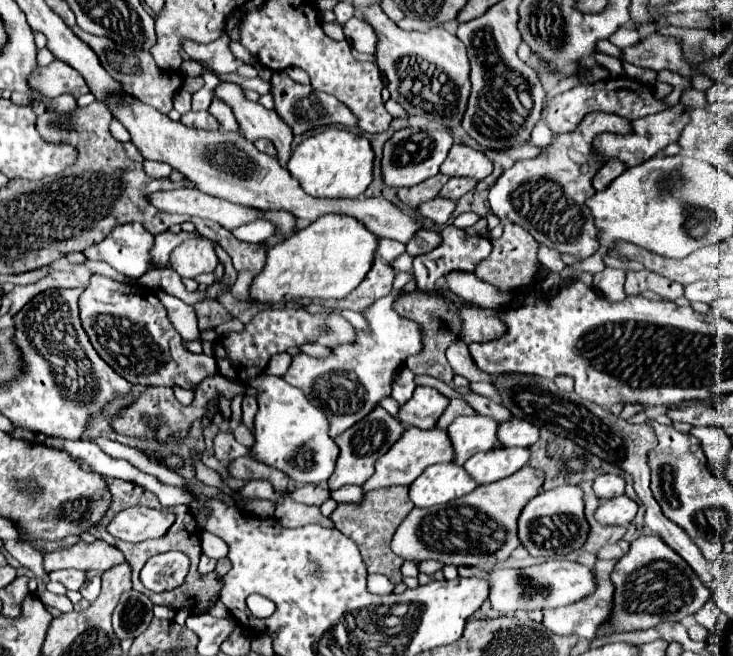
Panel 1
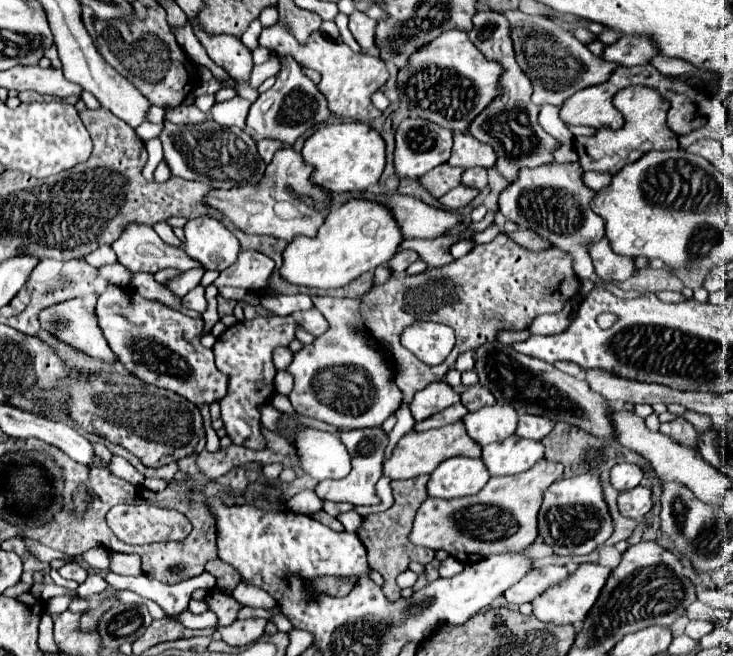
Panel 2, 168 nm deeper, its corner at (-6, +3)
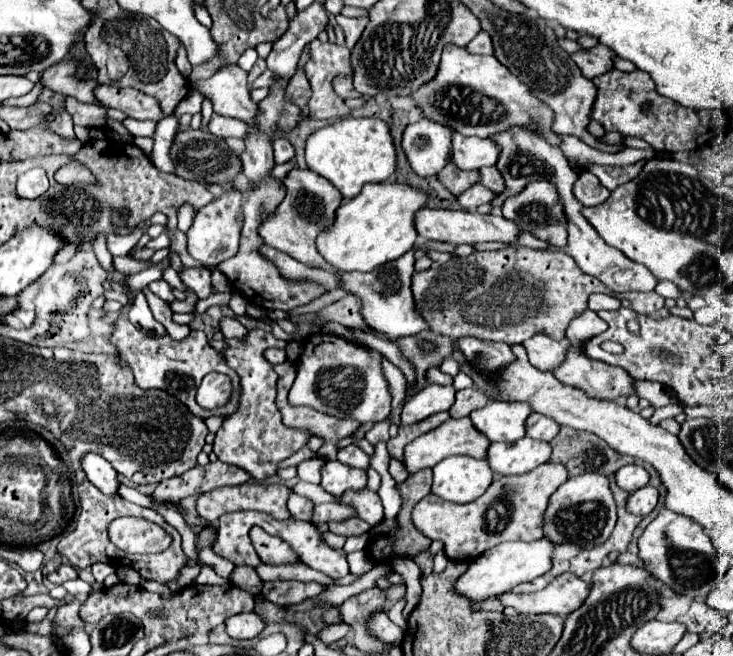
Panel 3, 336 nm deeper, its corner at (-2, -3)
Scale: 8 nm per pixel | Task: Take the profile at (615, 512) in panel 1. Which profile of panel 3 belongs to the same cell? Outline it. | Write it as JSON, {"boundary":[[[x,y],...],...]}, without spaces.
{"boundary":[[[646,484],[644,488],[630,494],[626,508],[628,508],[628,512],[634,512],[638,516],[646,516],[646,514],[650,514],[654,510],[656,502],[658,502],[658,490],[654,486]]]}

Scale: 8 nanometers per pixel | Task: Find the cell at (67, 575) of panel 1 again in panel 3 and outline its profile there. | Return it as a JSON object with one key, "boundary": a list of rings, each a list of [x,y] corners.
{"boundary":[[[60,564],[56,572],[48,574],[48,580],[54,582],[54,584],[62,584],[62,582],[66,582],[66,580],[74,580],[74,578],[78,578],[78,574],[76,574],[74,566],[70,566],[70,564]]]}

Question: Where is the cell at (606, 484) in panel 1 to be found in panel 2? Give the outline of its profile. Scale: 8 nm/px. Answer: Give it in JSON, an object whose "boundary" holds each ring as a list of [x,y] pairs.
{"boundary":[[[616,464],[610,470],[610,484],[618,492],[636,488],[640,484],[640,480],[642,480],[642,470],[634,464]]]}

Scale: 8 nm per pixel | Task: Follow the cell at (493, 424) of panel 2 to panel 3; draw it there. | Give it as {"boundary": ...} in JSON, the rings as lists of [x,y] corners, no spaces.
{"boundary":[[[494,402],[470,414],[474,426],[488,436],[490,442],[514,442],[526,436],[526,418],[532,408],[528,402]]]}

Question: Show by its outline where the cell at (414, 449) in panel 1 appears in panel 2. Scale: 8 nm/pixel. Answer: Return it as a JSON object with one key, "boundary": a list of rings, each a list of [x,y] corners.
{"boundary":[[[454,422],[450,426],[438,428],[438,430],[410,430],[404,434],[398,444],[392,450],[392,456],[384,460],[382,464],[382,474],[388,476],[390,480],[404,480],[404,478],[416,478],[420,474],[430,474],[440,462],[454,458],[454,456],[468,456],[468,458],[478,458],[482,452],[480,446],[474,446],[472,438],[466,434],[466,428],[462,422]]]}

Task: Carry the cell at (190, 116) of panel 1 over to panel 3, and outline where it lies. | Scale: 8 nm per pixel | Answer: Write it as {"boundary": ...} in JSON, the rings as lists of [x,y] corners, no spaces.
{"boundary":[[[102,86],[94,88],[94,98],[108,106],[122,110],[130,118],[136,120],[162,120],[162,112],[158,112],[158,104],[150,100],[150,96],[134,90],[134,88],[118,88],[118,86]]]}

